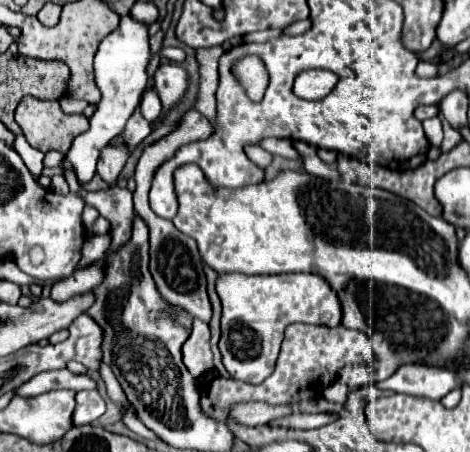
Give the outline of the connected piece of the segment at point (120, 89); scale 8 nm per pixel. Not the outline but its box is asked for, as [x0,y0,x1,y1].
[68,16,150,184]

